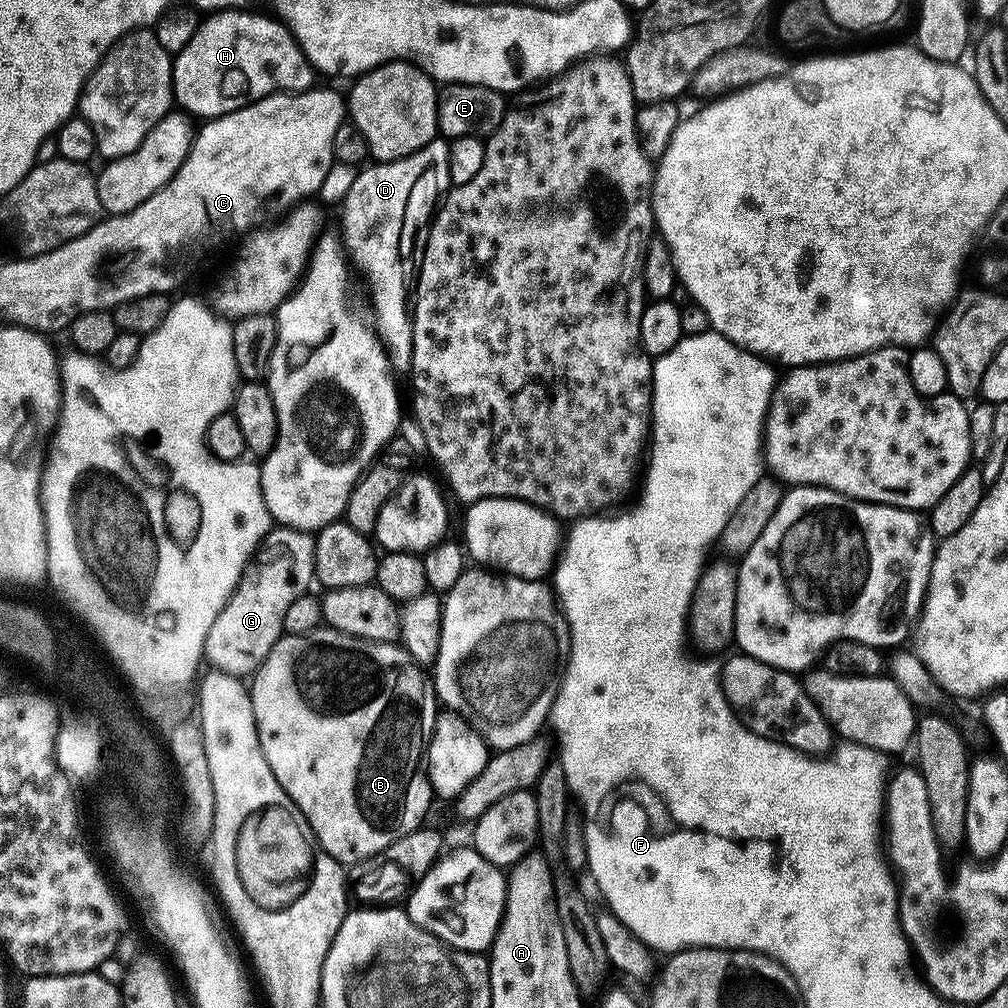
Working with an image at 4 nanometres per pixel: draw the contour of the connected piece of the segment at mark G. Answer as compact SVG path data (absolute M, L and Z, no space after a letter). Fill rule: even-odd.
M273 527L264 537L254 560L255 563L245 568L240 587L228 599L222 614L214 618L214 626L210 626L210 634L206 634L202 655L207 663L208 660L212 663L209 665L215 671L241 678L251 677L268 657L284 632L290 602L305 595L311 589L308 587L314 584L316 541L313 533L301 532L298 528Z

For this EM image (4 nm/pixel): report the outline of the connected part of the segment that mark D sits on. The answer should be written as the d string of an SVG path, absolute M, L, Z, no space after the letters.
M437 138L430 141L422 150L403 156L401 160L372 162L361 167L340 208L344 208L340 212L340 228L344 231L342 248L351 267L353 269L356 267L368 283L368 292L372 295L372 312L376 315L375 335L386 353L389 365L395 371L397 368L404 373L412 367L413 313L410 311L410 293L414 288L414 273L417 271L417 261L422 255L421 249L425 241L425 237L421 234L427 233L430 221L438 208L437 201L445 191L444 184L446 185L448 180L448 146L447 139Z

